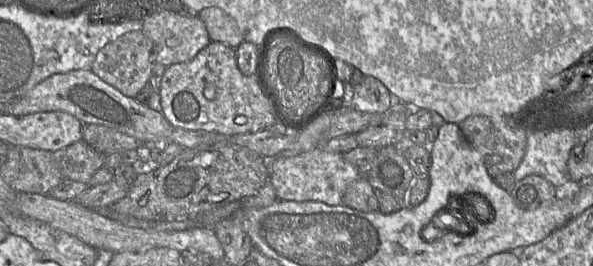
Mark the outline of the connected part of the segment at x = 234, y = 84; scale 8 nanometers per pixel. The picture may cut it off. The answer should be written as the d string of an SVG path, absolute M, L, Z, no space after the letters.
M211 41L191 61L166 67L159 94L162 114L174 128L233 136L255 133L275 123L255 78L241 73L235 49L221 42Z

